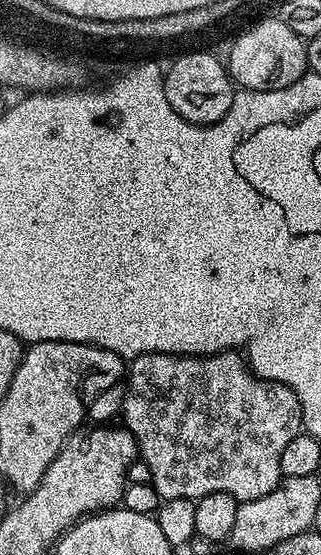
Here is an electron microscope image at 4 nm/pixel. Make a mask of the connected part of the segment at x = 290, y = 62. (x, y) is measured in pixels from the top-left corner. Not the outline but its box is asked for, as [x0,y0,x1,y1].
[227,18,303,92]

